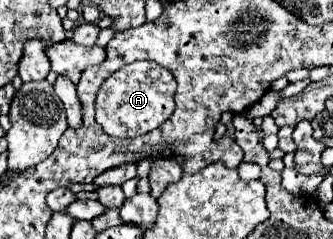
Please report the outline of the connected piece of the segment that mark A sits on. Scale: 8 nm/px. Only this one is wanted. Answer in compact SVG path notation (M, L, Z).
M136 61L108 77L96 97L96 121L112 137L138 137L174 113L176 81L168 69L152 61Z

